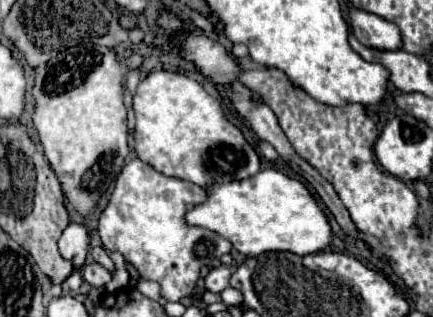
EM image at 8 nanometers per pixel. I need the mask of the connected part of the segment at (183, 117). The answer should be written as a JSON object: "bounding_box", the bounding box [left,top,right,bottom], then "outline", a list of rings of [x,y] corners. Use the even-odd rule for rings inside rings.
{"bounding_box":[134,73,260,187],"outline":[[[150,73],[136,89],[134,111],[134,149],[138,159],[168,177],[208,187],[214,181],[246,179],[260,171],[256,149],[244,139],[238,127],[226,121],[220,103],[210,97],[198,81],[182,73]]]}

